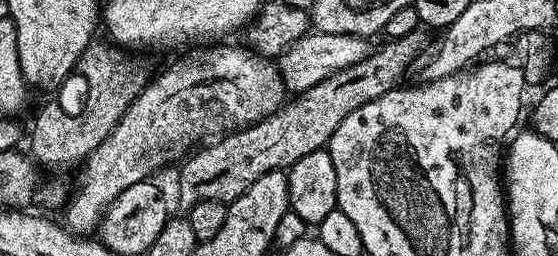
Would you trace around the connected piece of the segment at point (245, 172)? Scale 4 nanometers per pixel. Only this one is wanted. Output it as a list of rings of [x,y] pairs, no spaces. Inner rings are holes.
[[[418,29],[412,31],[407,37],[385,41],[378,51],[377,48],[370,50],[367,58],[345,69],[339,69],[339,73],[319,81],[319,85],[311,85],[311,89],[290,98],[280,111],[253,123],[250,127],[222,134],[216,141],[205,145],[210,145],[210,147],[202,146],[200,149],[194,150],[188,156],[190,159],[182,165],[181,176],[177,179],[177,191],[181,194],[182,208],[188,209],[207,200],[219,201],[228,205],[234,199],[238,199],[247,189],[251,189],[251,185],[255,185],[255,181],[259,177],[263,177],[263,173],[288,169],[293,166],[295,161],[299,161],[299,157],[307,157],[307,153],[322,150],[335,133],[335,129],[339,129],[339,125],[343,125],[343,117],[347,117],[347,113],[383,97],[383,93],[394,90],[404,80],[401,78],[408,73],[409,66],[416,61],[417,54],[425,47],[424,34],[426,35],[424,30]]]

